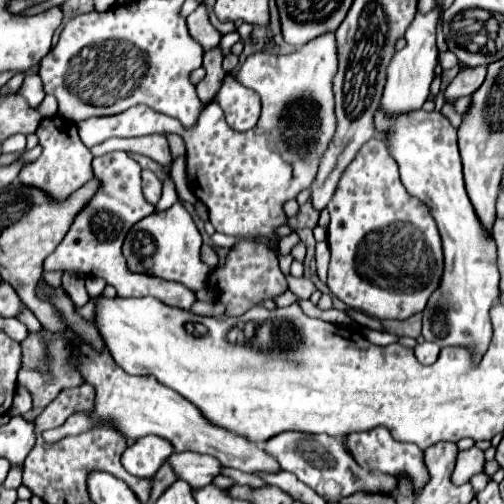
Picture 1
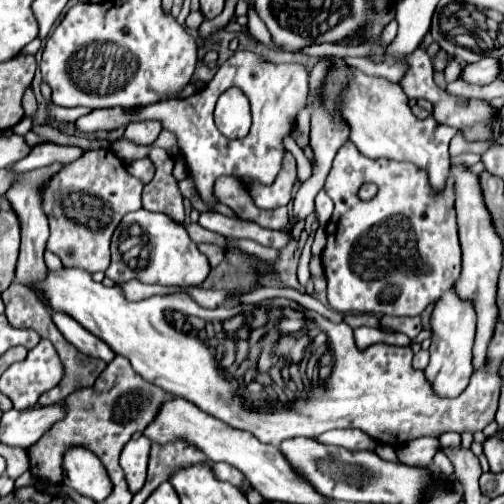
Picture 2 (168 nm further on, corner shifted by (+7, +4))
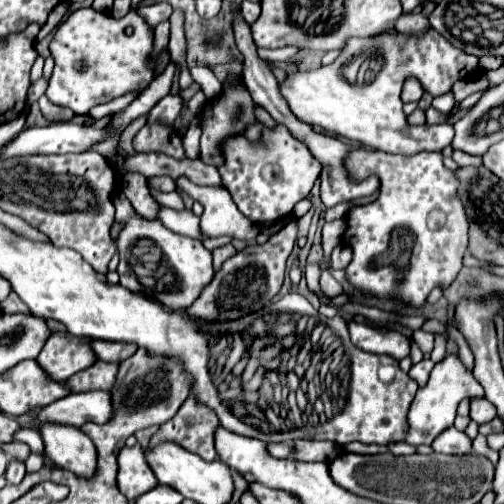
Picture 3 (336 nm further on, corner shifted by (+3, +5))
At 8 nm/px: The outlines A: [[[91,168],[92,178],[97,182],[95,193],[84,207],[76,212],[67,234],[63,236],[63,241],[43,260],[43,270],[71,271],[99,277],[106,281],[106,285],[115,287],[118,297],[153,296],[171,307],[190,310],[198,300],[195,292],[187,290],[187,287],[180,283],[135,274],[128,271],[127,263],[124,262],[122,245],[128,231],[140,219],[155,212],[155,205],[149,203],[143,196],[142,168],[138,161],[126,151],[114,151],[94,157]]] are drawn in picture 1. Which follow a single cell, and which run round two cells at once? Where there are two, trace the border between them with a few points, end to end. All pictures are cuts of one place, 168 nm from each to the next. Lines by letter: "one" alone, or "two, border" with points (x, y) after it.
A: one

